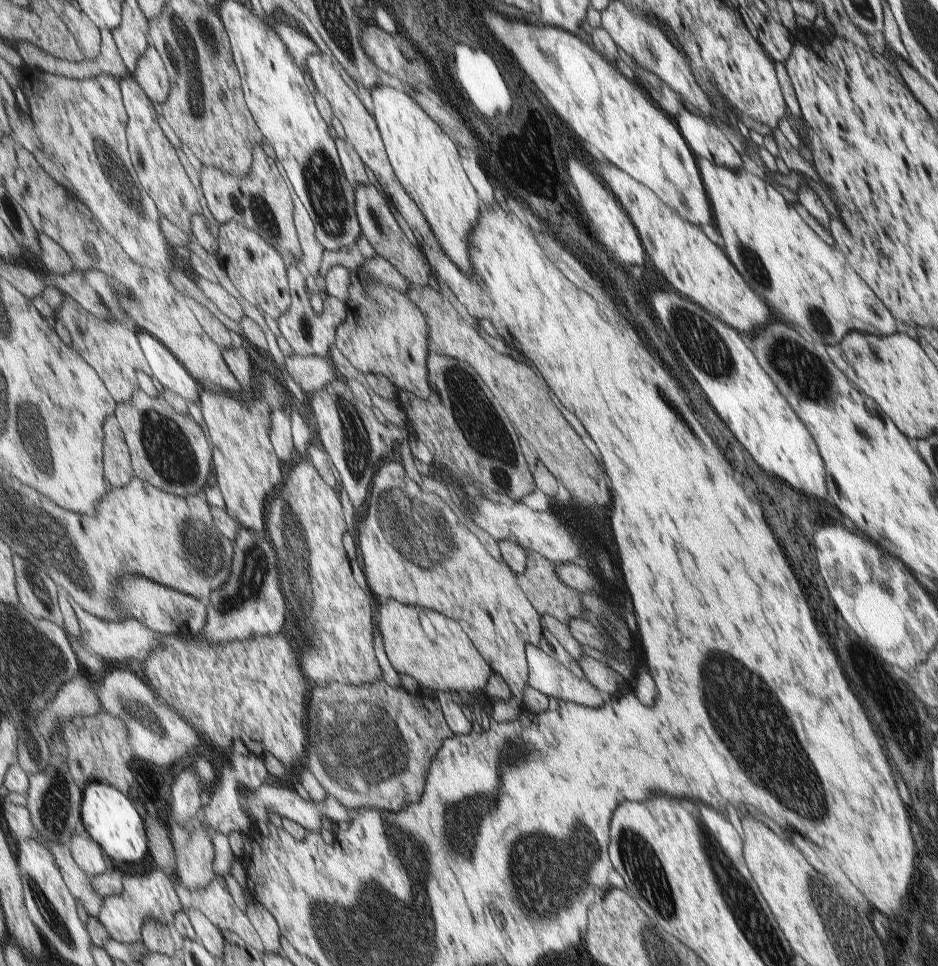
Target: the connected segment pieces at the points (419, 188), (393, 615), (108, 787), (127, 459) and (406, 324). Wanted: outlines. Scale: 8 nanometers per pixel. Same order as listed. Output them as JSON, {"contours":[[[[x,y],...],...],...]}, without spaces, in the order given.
{"contours":[[[[386,79],[382,86],[376,86],[370,90],[374,103],[374,118],[381,134],[385,150],[395,170],[396,178],[406,190],[406,194],[412,198],[423,211],[436,240],[440,243],[442,252],[466,274],[470,274],[470,232],[476,226],[480,218],[480,200],[476,196],[476,190],[472,182],[462,168],[460,153],[457,145],[446,132],[434,121],[412,98],[405,93],[403,87],[392,80]]],[[[397,600],[380,603],[377,610],[378,630],[382,636],[385,653],[394,670],[402,676],[411,676],[425,690],[461,692],[466,696],[473,696],[479,690],[485,690],[488,679],[493,673],[487,659],[480,654],[475,644],[466,635],[462,624],[455,619],[438,614],[433,610],[426,610],[415,606],[406,606]]],[[[92,782],[85,790],[83,823],[96,842],[104,846],[104,850],[107,850],[109,856],[116,862],[140,862],[148,853],[152,857],[144,810],[140,810],[140,802],[136,802],[132,794],[126,794],[111,784]]],[[[110,416],[106,422],[105,456],[109,482],[118,488],[130,486],[137,472],[132,466],[132,456],[130,456],[130,446],[126,442],[126,434],[116,416]]],[[[353,271],[349,288],[348,319],[337,330],[337,344],[344,356],[362,374],[383,374],[396,387],[415,394],[422,400],[430,396],[426,372],[427,317],[406,296],[383,282],[376,282],[362,272]]]]}

